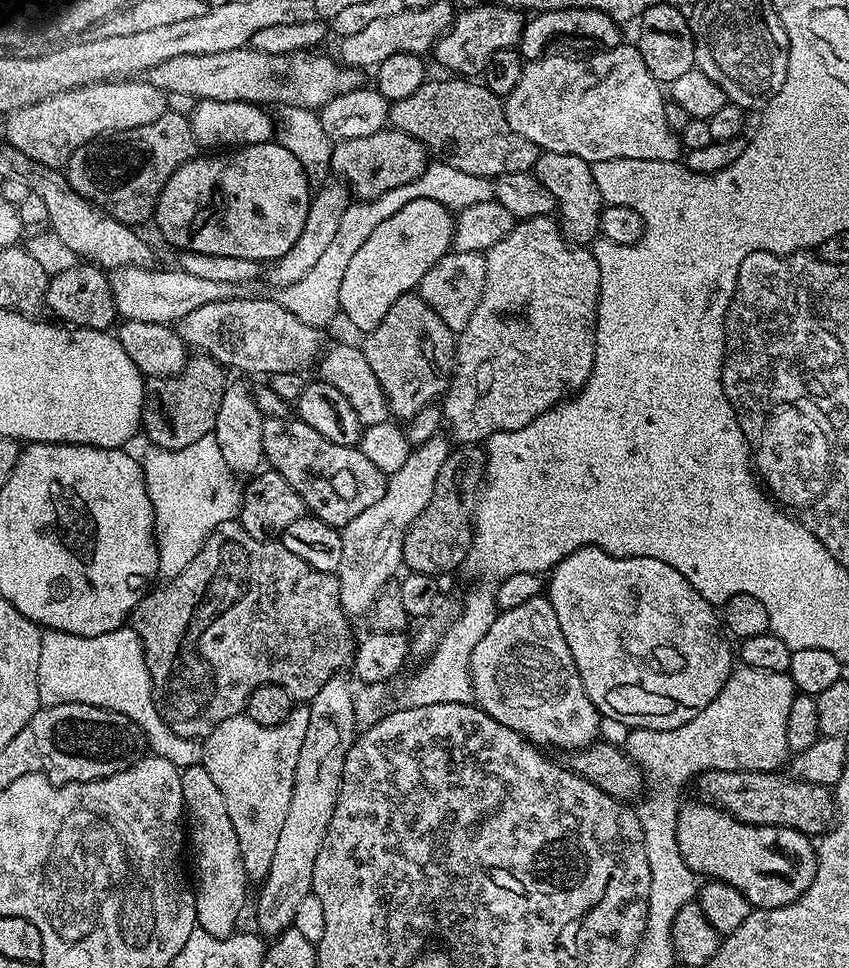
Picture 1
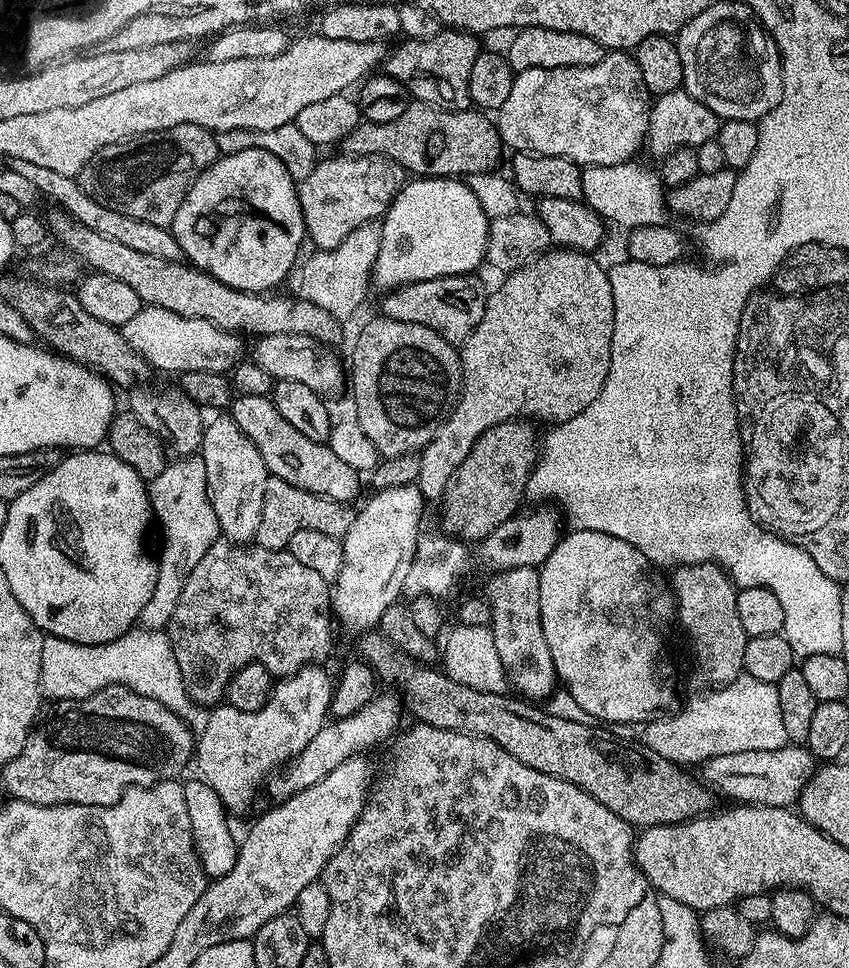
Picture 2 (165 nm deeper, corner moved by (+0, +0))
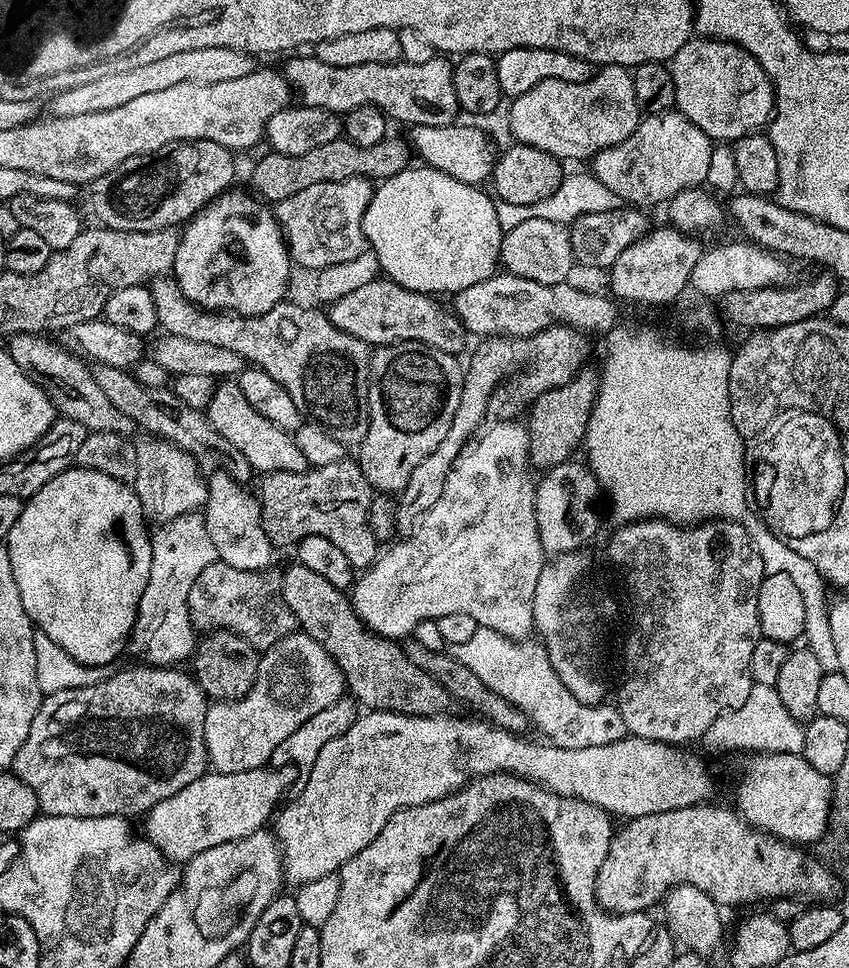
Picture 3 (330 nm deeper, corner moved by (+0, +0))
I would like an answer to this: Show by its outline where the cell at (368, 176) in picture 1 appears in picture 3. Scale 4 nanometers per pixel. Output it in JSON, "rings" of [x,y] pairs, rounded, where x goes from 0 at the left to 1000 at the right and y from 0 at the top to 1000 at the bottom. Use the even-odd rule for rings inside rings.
{"rings":[[[423,182],[398,188],[370,188],[370,192],[360,192],[360,196],[351,196],[351,200],[342,200],[342,205],[329,208],[323,218],[330,237],[335,239],[335,249],[339,252],[339,263],[345,274],[376,279],[398,275],[398,271],[412,271],[412,267],[422,267],[422,262],[431,259],[429,222],[438,208],[439,197],[439,187]]]}

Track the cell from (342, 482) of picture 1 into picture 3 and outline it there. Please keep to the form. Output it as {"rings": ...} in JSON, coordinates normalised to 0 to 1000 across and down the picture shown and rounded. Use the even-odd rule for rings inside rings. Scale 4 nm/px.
{"rings":[[[269,390],[256,396],[243,429],[247,440],[252,440],[252,444],[257,444],[257,448],[261,448],[261,452],[271,457],[273,466],[285,469],[285,473],[290,473],[292,480],[303,489],[356,488],[364,482],[356,465],[351,465],[347,449],[323,440],[323,436],[317,436],[314,432],[309,432],[309,428],[304,428],[304,424],[299,424],[299,419],[290,415],[277,392]]]}

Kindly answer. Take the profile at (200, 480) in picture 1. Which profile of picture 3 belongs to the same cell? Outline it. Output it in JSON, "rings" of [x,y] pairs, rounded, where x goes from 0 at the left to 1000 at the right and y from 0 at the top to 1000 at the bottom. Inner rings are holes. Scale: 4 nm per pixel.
{"rings":[[[220,529],[183,546],[179,558],[177,597],[163,622],[163,634],[151,659],[150,673],[174,688],[212,688],[230,675],[233,654],[221,633],[224,605],[243,585],[256,582],[252,560],[243,552],[243,539],[236,529]]]}

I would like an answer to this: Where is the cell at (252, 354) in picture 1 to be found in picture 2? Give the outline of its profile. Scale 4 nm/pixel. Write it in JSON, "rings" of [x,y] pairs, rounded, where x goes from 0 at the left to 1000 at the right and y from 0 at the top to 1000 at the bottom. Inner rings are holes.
{"rings":[[[170,314],[143,337],[141,344],[153,357],[173,374],[176,381],[211,386],[224,382],[269,386],[282,376],[287,367],[287,355],[277,343],[252,337],[238,329],[216,327],[191,316]]]}

